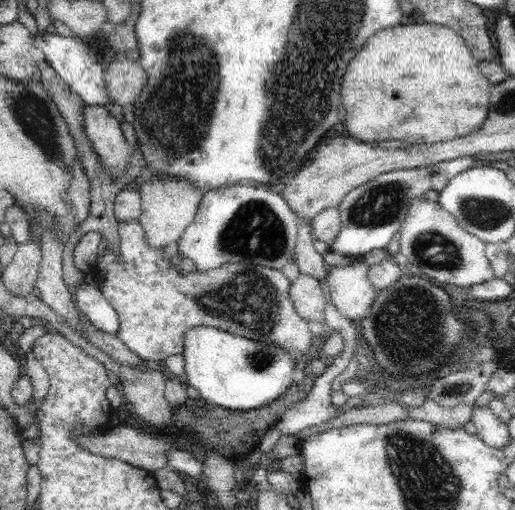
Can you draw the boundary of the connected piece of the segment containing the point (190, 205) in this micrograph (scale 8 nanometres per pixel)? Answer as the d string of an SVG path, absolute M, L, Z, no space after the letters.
M150 179L144 180L137 186L137 192L141 199L141 216L139 224L144 232L144 243L152 251L163 251L170 243L178 241L181 233L188 227L193 220L200 198L203 196L201 191L197 191L193 185L187 181L179 179Z

